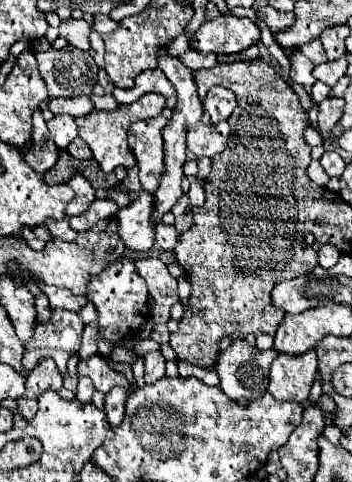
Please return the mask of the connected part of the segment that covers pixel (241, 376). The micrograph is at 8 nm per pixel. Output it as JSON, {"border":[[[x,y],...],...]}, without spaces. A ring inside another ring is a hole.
{"border":[[[232,340],[232,344],[220,352],[218,362],[216,362],[216,372],[220,376],[220,388],[230,400],[252,400],[258,398],[266,392],[268,388],[268,374],[270,374],[270,364],[278,356],[278,350],[258,350],[256,346],[248,344],[246,340]]]}

